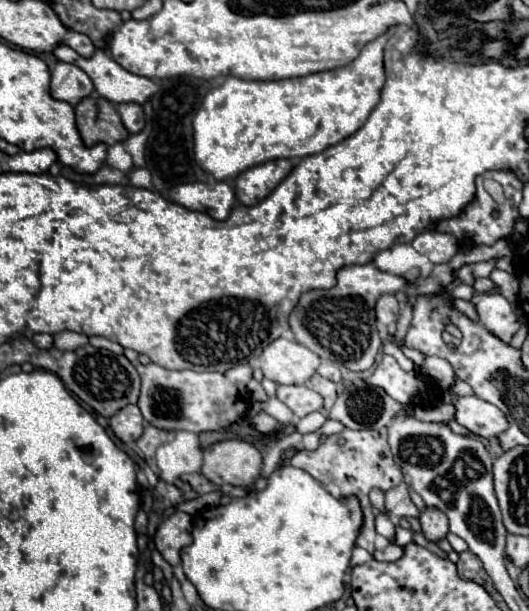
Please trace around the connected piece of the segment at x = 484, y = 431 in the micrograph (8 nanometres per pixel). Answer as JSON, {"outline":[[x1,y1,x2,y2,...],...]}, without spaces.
{"outline":[[448,392,444,394,444,400,456,406,456,422,466,426,476,436,492,438,508,428,508,420,506,416,502,416,502,410,490,402,484,402,476,396,452,400]]}

